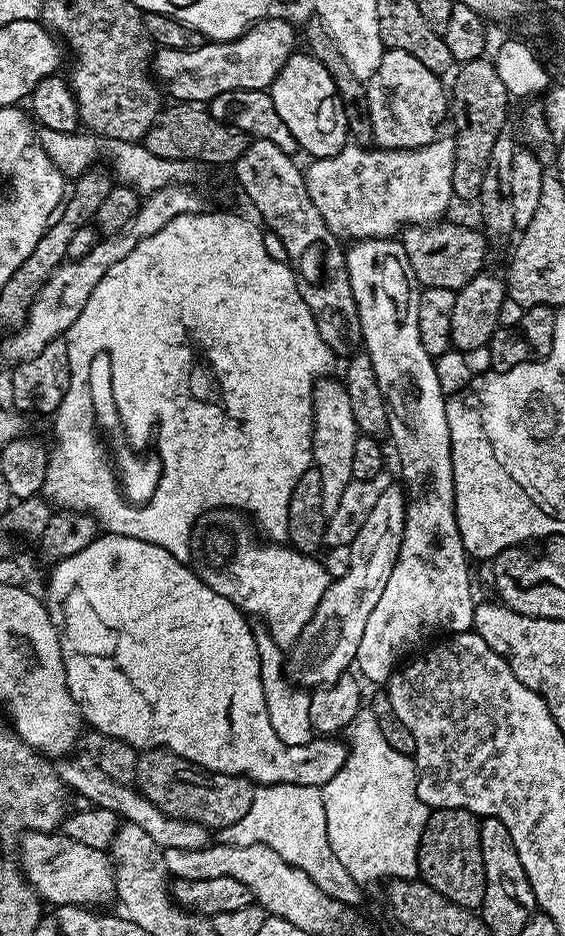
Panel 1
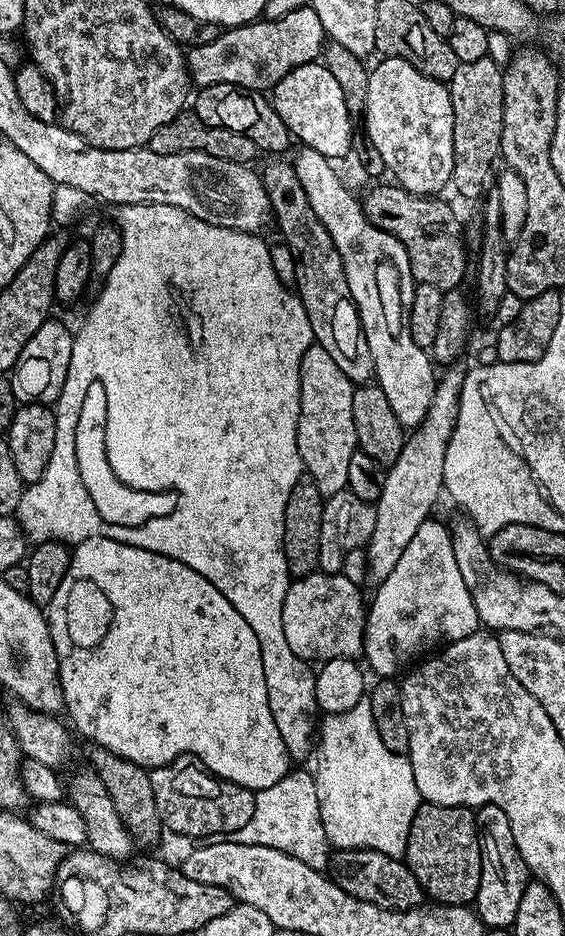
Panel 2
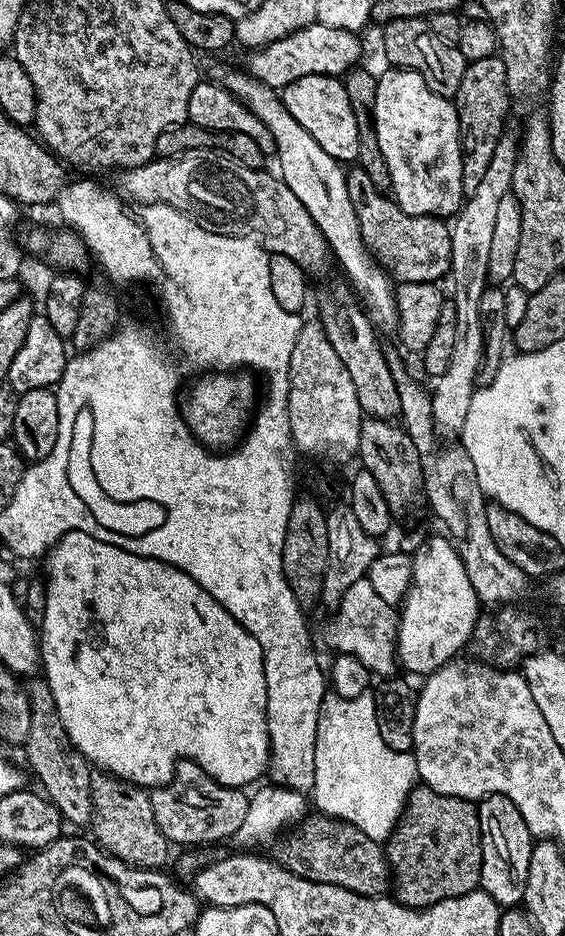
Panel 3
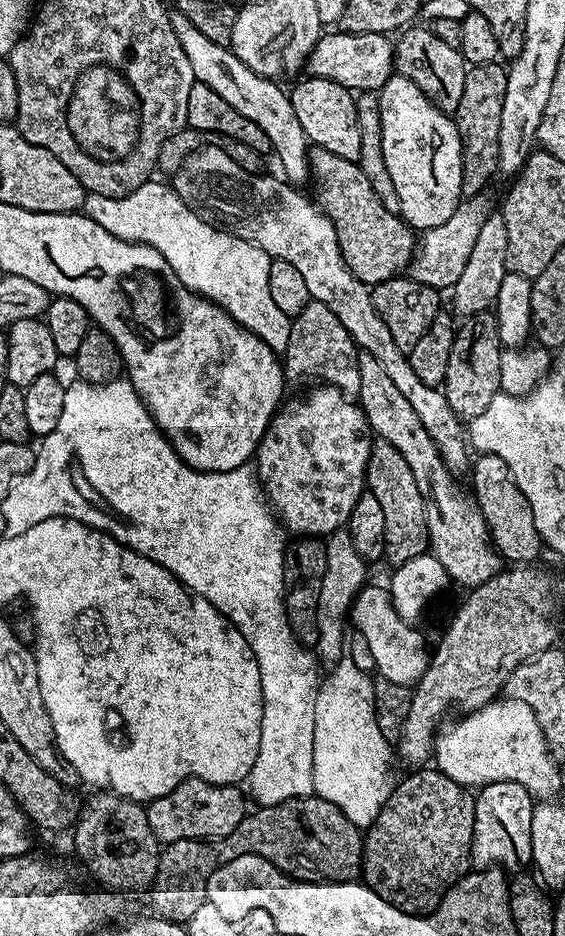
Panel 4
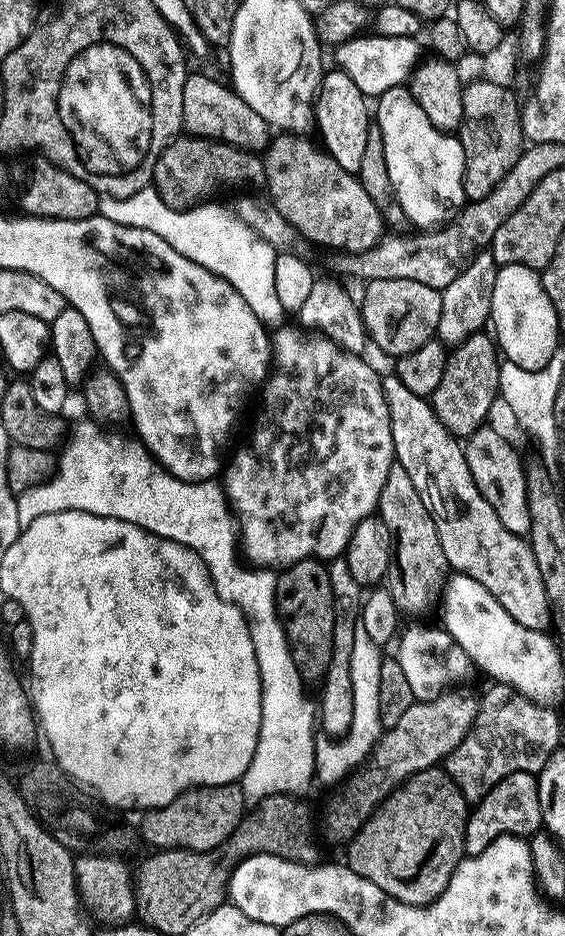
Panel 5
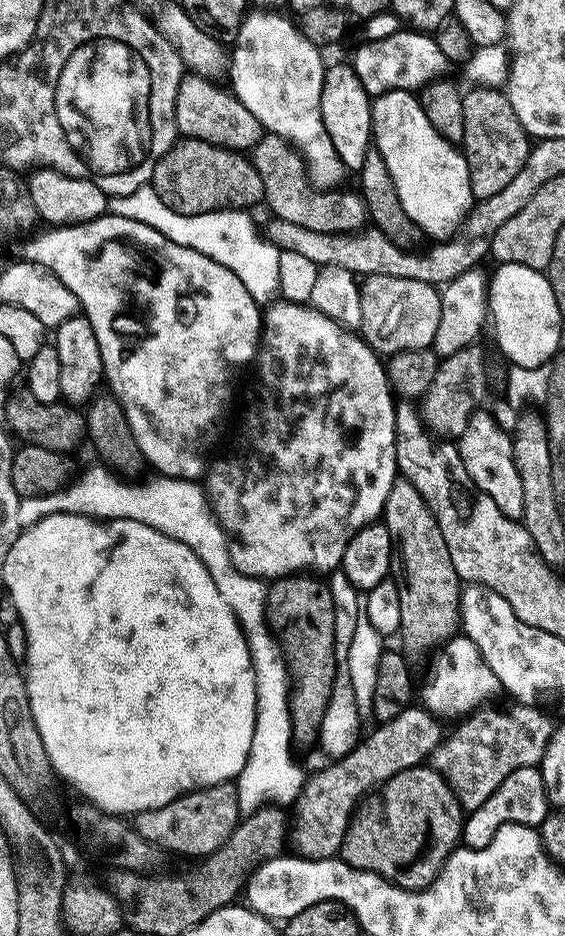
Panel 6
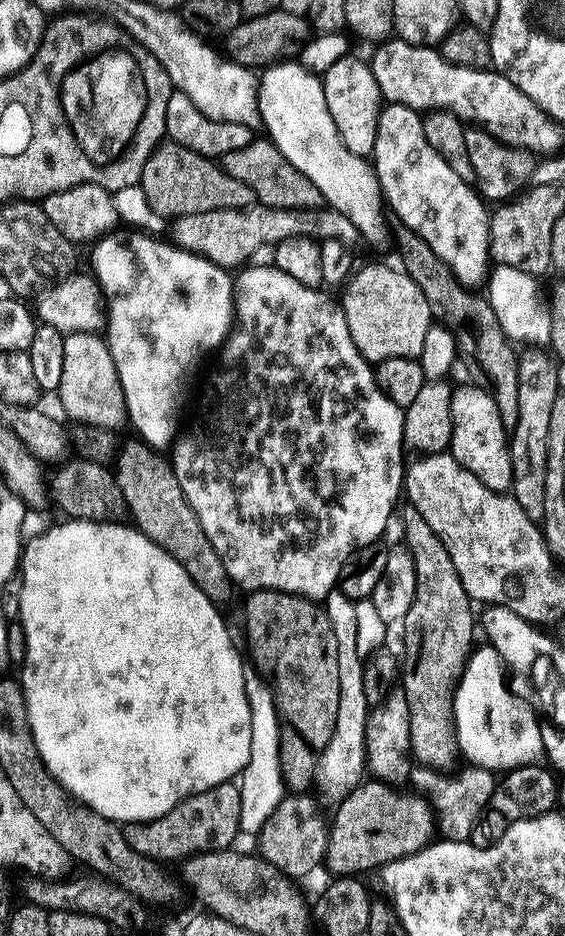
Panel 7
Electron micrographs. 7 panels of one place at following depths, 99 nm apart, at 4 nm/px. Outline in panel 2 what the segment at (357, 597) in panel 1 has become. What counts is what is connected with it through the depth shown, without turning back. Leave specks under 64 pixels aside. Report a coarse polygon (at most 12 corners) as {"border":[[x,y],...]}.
{"border":[[466,372],[439,377],[424,423],[405,439],[374,501],[373,577],[433,515],[462,416]]}

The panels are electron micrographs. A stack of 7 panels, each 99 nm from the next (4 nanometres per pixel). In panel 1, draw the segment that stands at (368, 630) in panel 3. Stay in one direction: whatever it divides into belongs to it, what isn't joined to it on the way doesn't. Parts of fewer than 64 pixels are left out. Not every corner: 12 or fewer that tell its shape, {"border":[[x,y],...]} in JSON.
{"border":[[235,508],[192,527],[194,568],[288,650],[330,579],[315,555],[256,545]]}

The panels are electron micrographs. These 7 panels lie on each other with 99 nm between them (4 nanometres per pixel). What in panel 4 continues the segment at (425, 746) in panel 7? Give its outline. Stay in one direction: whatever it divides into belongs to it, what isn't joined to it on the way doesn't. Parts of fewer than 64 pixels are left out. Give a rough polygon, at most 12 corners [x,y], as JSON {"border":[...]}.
{"border":[[377,439],[366,488],[386,518],[386,556],[430,548],[428,515],[406,458]]}

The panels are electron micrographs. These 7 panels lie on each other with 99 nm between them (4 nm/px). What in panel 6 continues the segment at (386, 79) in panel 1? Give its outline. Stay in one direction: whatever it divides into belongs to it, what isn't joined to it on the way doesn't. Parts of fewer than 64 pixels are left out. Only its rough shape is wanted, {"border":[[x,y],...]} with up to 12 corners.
{"border":[[411,91],[372,100],[402,210],[451,241],[474,205],[463,155]]}

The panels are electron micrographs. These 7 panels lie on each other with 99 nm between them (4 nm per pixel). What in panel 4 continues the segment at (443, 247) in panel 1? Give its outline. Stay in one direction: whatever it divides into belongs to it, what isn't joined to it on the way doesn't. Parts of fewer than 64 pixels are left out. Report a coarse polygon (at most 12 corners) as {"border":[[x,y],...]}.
{"border":[[308,153],[315,203],[349,270],[369,286],[401,275],[417,237],[359,163]]}

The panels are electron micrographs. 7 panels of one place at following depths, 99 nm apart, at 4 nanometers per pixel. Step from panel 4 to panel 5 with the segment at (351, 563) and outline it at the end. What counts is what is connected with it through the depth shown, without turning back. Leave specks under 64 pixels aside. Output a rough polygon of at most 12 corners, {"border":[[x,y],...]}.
{"border":[[342,558],[327,565],[334,642],[318,716],[328,728],[352,714],[350,654],[362,585]]}

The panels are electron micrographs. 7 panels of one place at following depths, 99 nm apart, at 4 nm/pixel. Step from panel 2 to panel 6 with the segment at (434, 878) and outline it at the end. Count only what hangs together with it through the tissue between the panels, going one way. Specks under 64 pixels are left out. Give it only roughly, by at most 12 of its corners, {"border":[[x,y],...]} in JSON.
{"border":[[430,766],[388,779],[352,813],[338,853],[391,874],[448,840],[444,777]]}

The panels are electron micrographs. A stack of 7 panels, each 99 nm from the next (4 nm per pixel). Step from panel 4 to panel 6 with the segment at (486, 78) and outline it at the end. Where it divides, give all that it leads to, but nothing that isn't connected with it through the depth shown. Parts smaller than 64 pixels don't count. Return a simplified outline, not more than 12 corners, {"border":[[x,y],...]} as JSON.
{"border":[[498,88],[461,97],[470,180],[508,180],[530,143]]}

